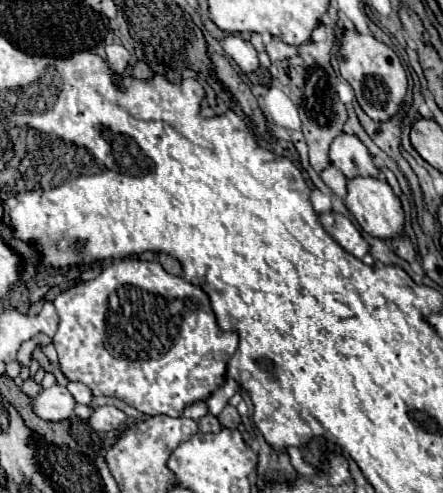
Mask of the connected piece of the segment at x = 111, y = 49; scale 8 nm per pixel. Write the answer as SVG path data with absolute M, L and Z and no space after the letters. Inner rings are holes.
M111 43L105 47L105 53L107 53L107 63L109 67L121 75L125 69L127 69L127 63L129 63L129 51L123 47L123 45L117 45L117 43Z

